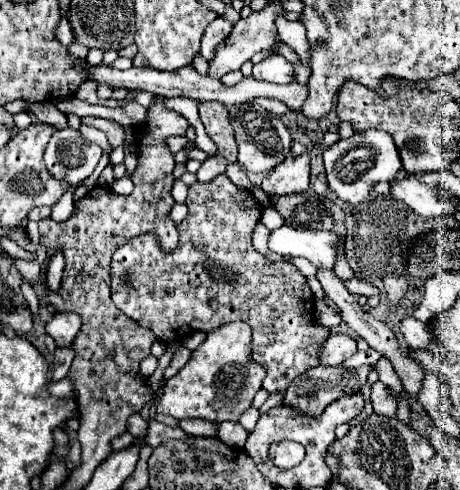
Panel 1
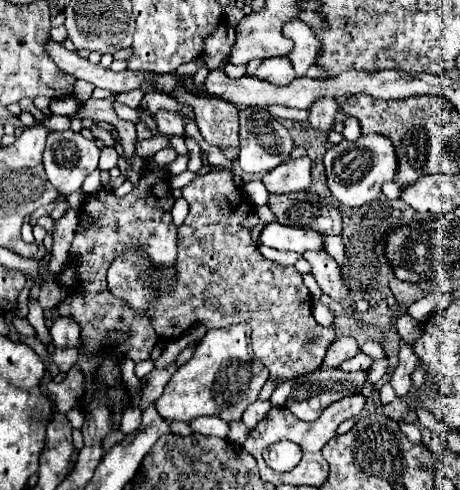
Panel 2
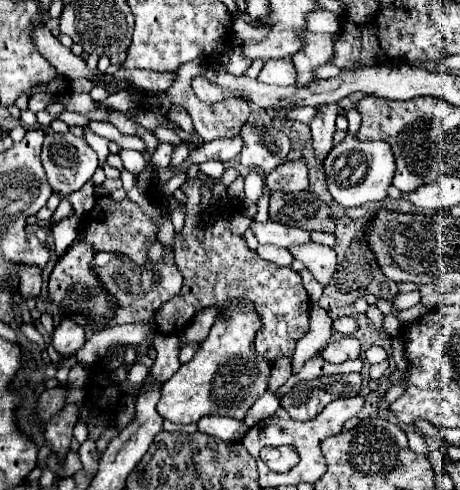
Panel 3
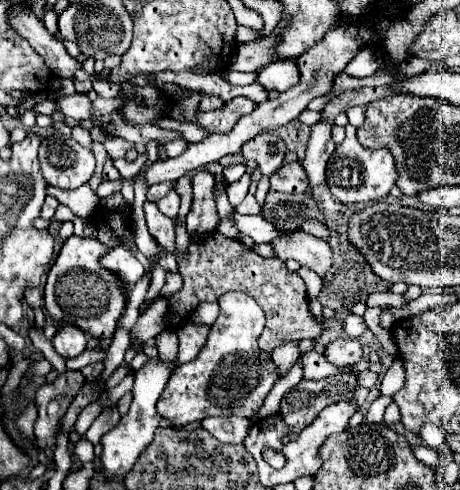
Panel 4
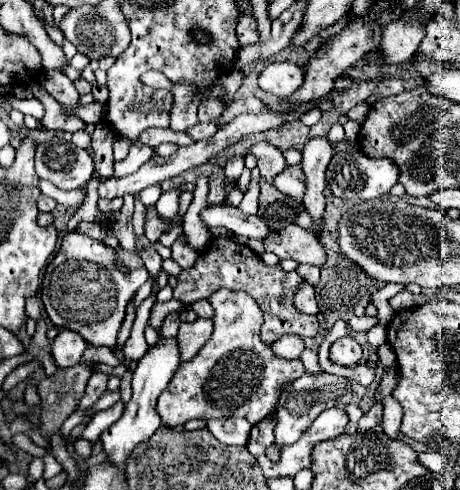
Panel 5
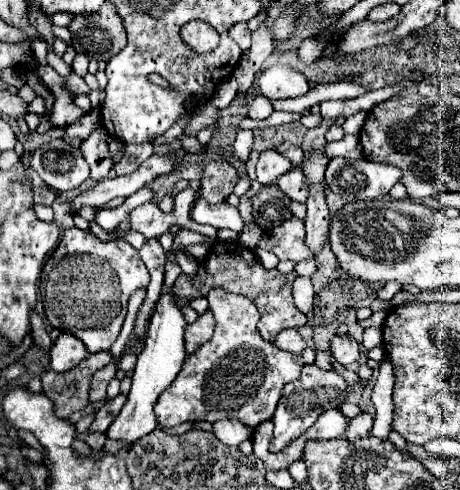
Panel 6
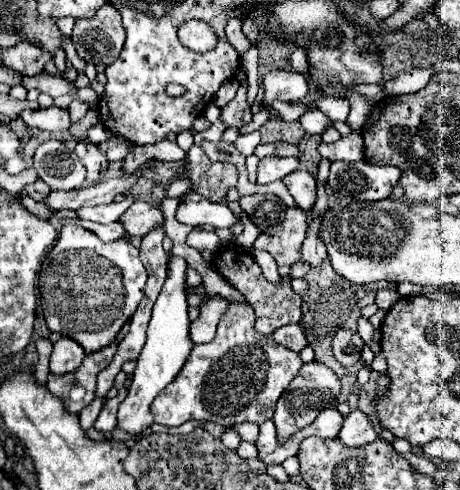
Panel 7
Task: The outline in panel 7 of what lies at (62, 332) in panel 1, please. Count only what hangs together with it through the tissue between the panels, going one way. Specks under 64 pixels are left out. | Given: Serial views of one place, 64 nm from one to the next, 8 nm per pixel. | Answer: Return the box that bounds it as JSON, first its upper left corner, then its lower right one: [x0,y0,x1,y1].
[50,336,86,376]

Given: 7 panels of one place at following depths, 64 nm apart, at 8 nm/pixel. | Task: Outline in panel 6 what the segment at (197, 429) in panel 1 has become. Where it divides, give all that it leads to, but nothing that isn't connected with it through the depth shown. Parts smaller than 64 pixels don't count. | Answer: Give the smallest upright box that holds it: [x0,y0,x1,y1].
[214,420,250,446]

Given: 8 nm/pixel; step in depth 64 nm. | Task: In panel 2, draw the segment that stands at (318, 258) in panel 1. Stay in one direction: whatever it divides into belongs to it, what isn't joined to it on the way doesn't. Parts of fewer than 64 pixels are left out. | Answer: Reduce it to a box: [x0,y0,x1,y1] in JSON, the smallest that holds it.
[260,222,322,254]

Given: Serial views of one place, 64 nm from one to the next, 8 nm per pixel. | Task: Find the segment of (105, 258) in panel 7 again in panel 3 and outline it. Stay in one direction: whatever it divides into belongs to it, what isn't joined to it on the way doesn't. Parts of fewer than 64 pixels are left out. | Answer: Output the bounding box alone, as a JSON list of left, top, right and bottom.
[46,240,118,328]

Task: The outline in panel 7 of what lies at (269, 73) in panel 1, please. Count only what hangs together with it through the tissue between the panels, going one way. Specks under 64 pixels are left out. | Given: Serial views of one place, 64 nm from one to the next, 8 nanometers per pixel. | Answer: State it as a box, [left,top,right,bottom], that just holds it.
[264,70,308,104]

